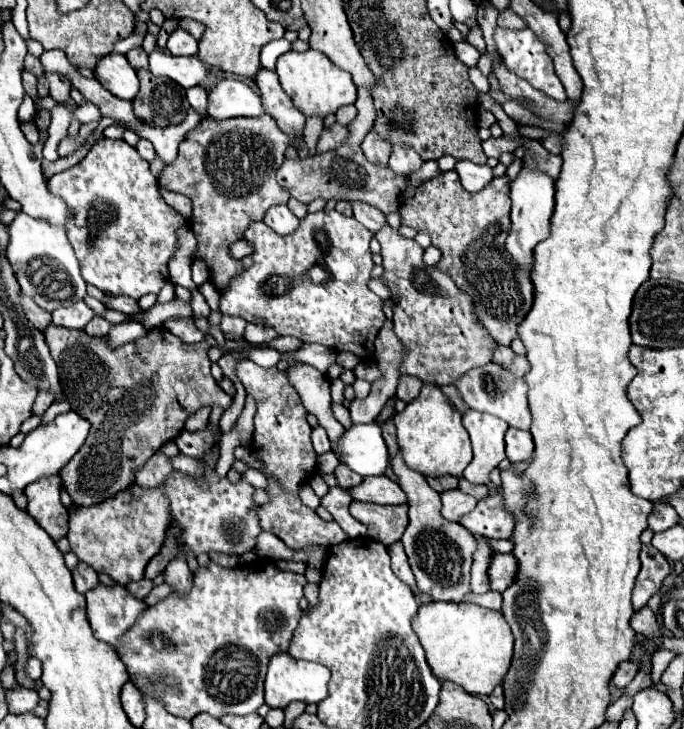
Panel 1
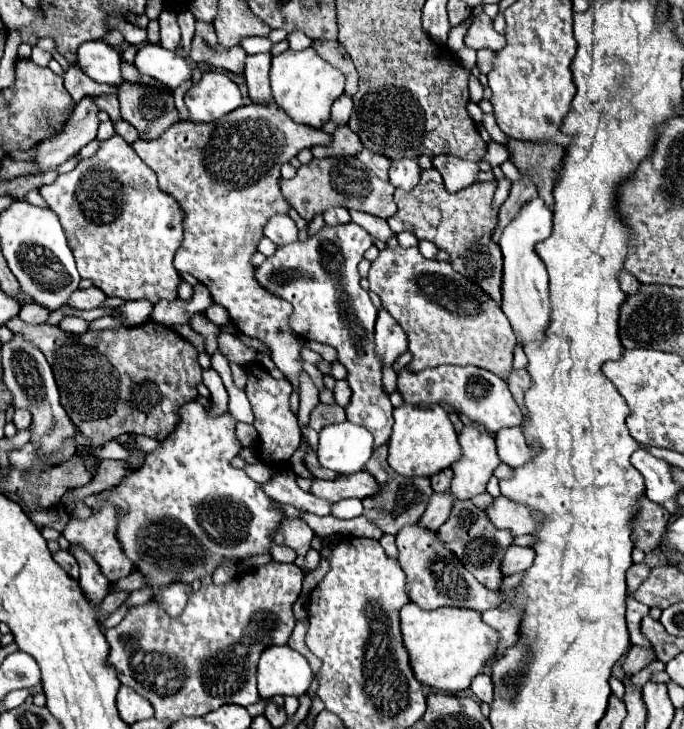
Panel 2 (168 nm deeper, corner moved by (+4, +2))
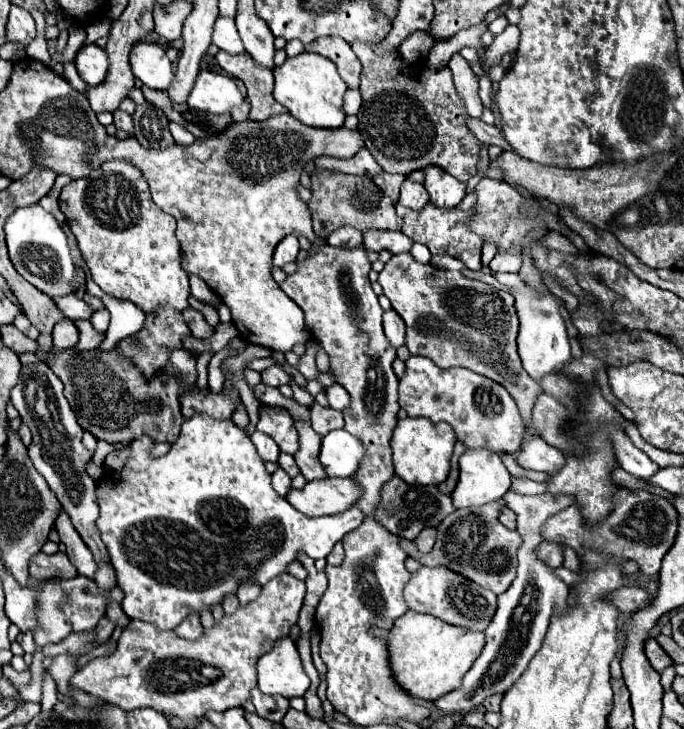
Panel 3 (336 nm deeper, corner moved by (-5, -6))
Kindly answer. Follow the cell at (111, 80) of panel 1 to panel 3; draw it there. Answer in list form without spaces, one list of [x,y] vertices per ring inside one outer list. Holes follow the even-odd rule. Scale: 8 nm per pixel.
[[[83,45],[75,57],[75,67],[79,77],[89,85],[99,85],[103,81],[103,77],[107,75],[109,69],[109,61],[107,61],[107,53],[97,47],[97,45]]]

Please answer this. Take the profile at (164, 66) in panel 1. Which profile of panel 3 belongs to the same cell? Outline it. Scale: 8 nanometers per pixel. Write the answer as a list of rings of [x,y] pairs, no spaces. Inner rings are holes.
[[[137,41],[131,47],[129,63],[133,75],[151,89],[167,89],[173,81],[173,65],[159,43]]]

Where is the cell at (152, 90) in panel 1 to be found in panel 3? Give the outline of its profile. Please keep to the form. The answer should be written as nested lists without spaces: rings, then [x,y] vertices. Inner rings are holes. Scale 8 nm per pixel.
[[[151,103],[137,105],[135,113],[131,115],[135,127],[135,139],[145,149],[167,149],[173,145],[173,137],[169,133],[169,121],[161,109],[153,107]]]

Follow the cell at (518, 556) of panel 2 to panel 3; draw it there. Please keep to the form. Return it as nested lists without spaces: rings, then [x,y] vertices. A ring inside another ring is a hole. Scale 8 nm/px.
[[[541,543],[539,557],[553,569],[563,565],[563,545],[561,543]]]

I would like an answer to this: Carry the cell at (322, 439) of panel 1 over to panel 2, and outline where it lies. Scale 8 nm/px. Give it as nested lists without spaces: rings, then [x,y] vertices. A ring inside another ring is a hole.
[[[318,403],[312,413],[310,413],[310,427],[314,431],[324,429],[326,425],[332,423],[342,423],[346,419],[346,413],[340,405],[326,405],[326,403]]]

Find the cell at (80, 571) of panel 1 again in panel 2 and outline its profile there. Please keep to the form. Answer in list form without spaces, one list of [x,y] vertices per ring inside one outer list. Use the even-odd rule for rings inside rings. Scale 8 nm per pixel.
[[[58,551],[58,553],[54,553],[54,559],[56,559],[56,563],[72,577],[72,579],[78,579],[78,563],[76,563],[76,559],[70,555],[70,553],[66,553],[66,551]]]

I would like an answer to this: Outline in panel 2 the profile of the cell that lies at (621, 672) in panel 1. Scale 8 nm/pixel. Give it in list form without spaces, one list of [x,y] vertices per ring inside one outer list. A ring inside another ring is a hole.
[[[632,645],[628,655],[626,655],[626,659],[624,659],[624,663],[622,663],[622,671],[624,671],[624,675],[634,675],[640,669],[644,669],[650,661],[652,661],[652,653],[650,651]]]

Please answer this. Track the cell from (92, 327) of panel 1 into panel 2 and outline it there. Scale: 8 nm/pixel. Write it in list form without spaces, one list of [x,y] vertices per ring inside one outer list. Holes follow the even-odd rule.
[[[64,317],[58,327],[62,327],[68,333],[84,333],[90,327],[90,323],[84,319],[78,319],[78,317]]]

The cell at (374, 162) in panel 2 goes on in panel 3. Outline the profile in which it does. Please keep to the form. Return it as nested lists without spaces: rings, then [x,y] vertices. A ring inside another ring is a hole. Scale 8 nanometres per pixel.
[[[381,173],[381,175],[377,175],[373,181],[375,181],[375,185],[377,185],[385,195],[389,195],[395,203],[399,201],[399,187],[401,187],[401,183],[405,181],[405,177],[403,177],[403,175]]]

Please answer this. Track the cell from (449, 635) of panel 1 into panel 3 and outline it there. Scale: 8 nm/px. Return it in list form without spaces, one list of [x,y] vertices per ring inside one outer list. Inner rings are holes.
[[[407,611],[405,615],[401,615],[395,621],[395,627],[391,627],[391,631],[375,629],[375,631],[371,631],[371,635],[379,637],[387,643],[389,663],[391,663],[391,673],[395,675],[395,683],[399,683],[399,687],[403,687],[403,691],[407,691],[411,697],[419,697],[425,701],[435,701],[439,695],[445,695],[445,693],[457,689],[461,685],[461,677],[469,671],[469,667],[479,657],[479,653],[485,645],[483,633],[471,633],[471,631],[465,631],[459,627],[451,627],[439,619],[433,619],[431,615],[423,615],[423,613],[415,613],[415,611]]]

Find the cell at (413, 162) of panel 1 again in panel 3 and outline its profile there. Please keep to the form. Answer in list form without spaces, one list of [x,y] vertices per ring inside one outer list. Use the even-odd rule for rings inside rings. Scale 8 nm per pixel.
[[[405,179],[403,187],[401,187],[399,203],[413,209],[413,211],[421,211],[429,203],[429,195],[421,183],[413,183],[413,181]]]

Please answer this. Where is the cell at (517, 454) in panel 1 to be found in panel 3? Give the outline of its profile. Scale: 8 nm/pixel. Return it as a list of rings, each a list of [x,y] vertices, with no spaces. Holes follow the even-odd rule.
[[[535,437],[531,439],[529,443],[525,443],[519,453],[517,453],[517,463],[523,467],[523,469],[533,469],[533,471],[545,471],[545,473],[551,473],[551,471],[559,471],[559,467],[563,467],[565,463],[565,455],[547,445],[543,439]]]

